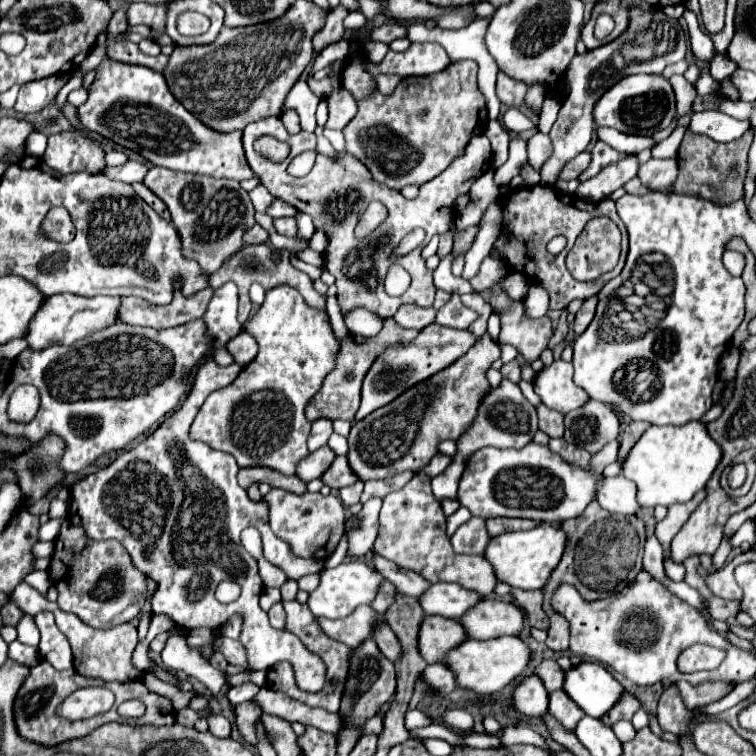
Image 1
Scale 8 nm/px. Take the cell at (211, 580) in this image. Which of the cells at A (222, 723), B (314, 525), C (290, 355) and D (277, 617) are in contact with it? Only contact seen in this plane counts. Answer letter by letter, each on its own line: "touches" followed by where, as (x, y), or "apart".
A: apart
B: touches (284, 539)
C: touches (196, 416)
D: touches (273, 625)

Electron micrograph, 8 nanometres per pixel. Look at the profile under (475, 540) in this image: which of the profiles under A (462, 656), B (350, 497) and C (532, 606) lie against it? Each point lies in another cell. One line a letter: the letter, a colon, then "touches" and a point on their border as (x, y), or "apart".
A: apart
B: apart
C: apart

